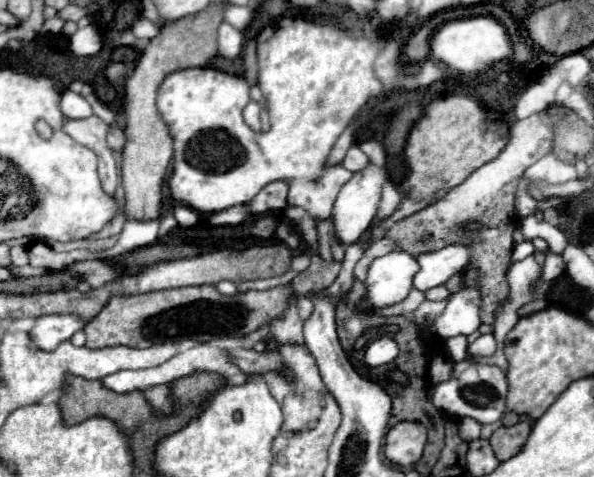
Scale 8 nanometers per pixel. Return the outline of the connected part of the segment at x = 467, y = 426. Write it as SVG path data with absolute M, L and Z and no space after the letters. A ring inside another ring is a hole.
M463 417L461 425L459 425L459 433L461 433L461 437L465 437L465 441L473 441L481 433L481 423L477 423L471 417Z

